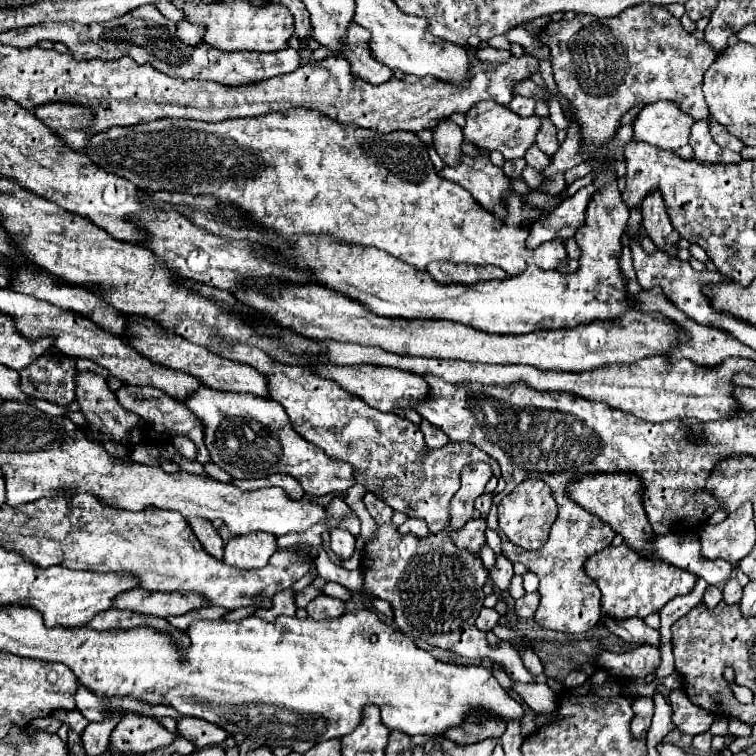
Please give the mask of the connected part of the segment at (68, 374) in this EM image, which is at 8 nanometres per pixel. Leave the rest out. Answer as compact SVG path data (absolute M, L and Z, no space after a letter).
M47 353L19 373L21 391L31 399L69 405L76 399L76 375L77 369L69 359L59 359L55 353Z

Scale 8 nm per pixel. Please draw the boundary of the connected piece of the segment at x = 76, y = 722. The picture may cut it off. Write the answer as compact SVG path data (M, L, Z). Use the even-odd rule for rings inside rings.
M73 709L73 711L67 713L65 723L67 723L75 733L81 733L81 731L89 725L89 721L87 721L87 719L81 715L81 711L77 711L77 709Z

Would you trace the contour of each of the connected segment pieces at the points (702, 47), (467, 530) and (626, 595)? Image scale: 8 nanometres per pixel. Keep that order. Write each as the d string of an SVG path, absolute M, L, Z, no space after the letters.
M641 3L639 7L629 7L615 17L597 19L595 15L577 15L573 21L557 21L537 33L543 45L551 47L551 65L557 77L559 91L569 99L571 113L581 125L585 151L595 151L605 145L619 129L619 119L623 113L631 111L635 105L649 105L661 99L675 101L689 113L695 121L709 117L709 107L703 99L703 73L717 59L715 49L701 39L691 37L681 21L673 17L667 7Z
M481 519L467 521L467 525L463 529L451 531L449 535L451 535L453 543L457 543L457 547L479 553L481 545L485 545L485 521L481 521Z
M625 543L619 547L609 545L589 557L585 563L585 571L597 581L601 589L601 611L617 619L643 619L649 613L657 613L673 597L691 593L697 581L697 577L685 569L673 567L659 559L641 559L641 555L637 555L637 551L629 551Z

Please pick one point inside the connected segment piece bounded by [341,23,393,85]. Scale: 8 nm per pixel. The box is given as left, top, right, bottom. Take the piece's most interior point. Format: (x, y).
(355, 43)

